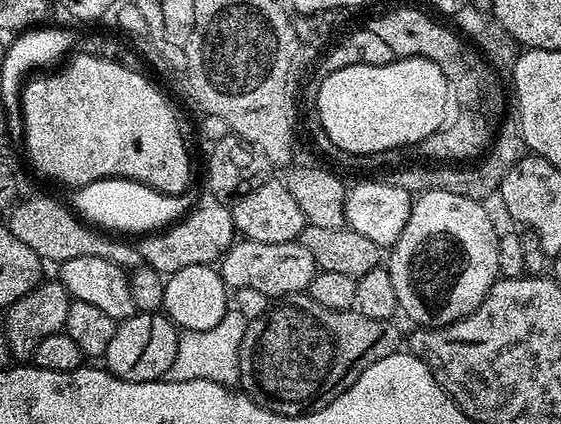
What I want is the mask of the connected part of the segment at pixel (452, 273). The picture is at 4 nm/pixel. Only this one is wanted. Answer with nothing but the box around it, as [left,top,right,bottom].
[388,190,499,328]

